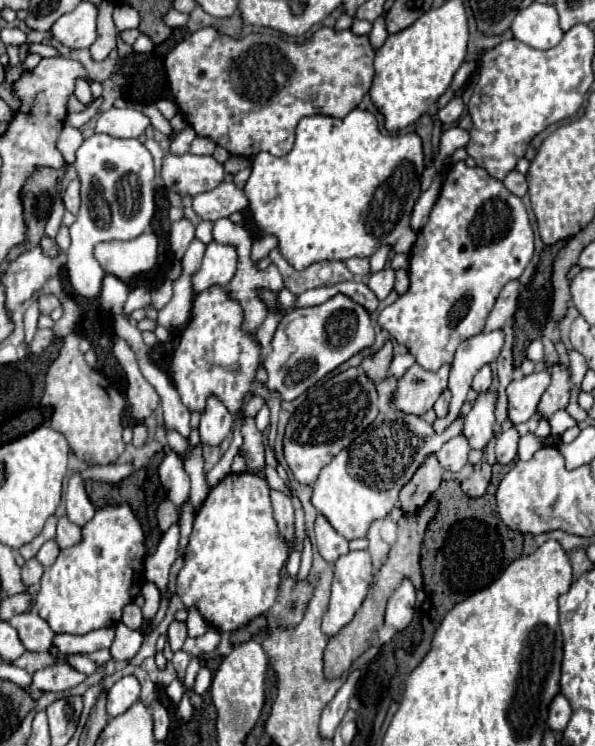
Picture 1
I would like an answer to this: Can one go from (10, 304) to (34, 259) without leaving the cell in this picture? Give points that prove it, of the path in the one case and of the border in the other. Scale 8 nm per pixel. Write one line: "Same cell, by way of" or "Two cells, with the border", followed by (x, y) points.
Same cell, by way of (29, 284)

